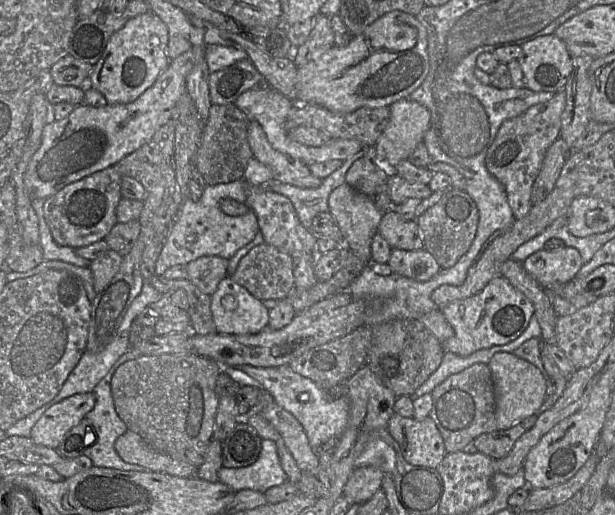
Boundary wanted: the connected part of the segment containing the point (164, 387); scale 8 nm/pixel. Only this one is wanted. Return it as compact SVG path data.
M195 353L141 355L120 365L111 379L115 410L127 428L140 435L150 447L199 468L205 461L213 436L220 399L215 386L221 372L223 367L216 361Z

